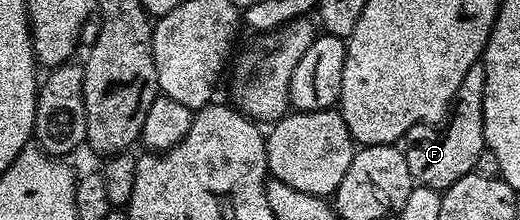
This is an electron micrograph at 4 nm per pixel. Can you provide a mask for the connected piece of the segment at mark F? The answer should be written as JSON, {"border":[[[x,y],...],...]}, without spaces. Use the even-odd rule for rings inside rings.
{"border":[[[478,62],[467,70],[467,78],[453,95],[453,103],[447,113],[447,119],[440,126],[416,124],[403,141],[403,151],[407,166],[414,181],[425,188],[444,190],[459,182],[459,178],[468,176],[479,162],[479,154],[485,147],[483,134],[483,86],[485,85],[485,66]]]}

